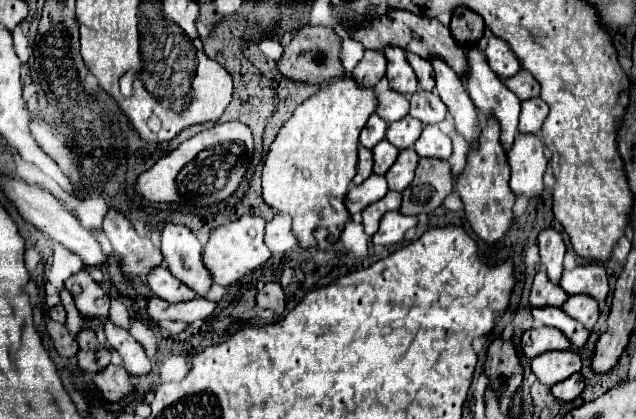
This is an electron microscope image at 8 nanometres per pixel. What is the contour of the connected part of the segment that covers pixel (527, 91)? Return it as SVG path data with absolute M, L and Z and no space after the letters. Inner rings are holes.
M519 70L515 76L505 80L505 86L519 98L519 100L529 100L539 96L539 84L533 76L529 76L529 72Z

